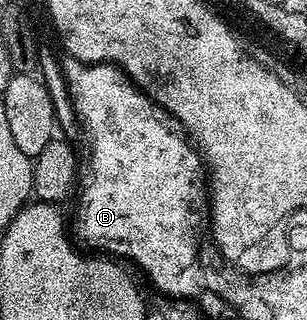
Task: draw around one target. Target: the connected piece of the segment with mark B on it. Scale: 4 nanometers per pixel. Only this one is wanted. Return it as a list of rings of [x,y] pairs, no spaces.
[[[71,55],[64,57],[60,71],[63,73],[69,96],[75,111],[85,117],[94,148],[94,178],[86,189],[80,189],[81,201],[77,204],[77,232],[93,248],[113,248],[112,255],[126,256],[142,268],[144,275],[155,276],[152,287],[166,292],[169,298],[193,296],[201,292],[202,274],[193,250],[165,250],[155,244],[155,218],[161,218],[161,228],[179,228],[185,220],[185,210],[167,210],[173,204],[171,196],[177,196],[179,186],[185,184],[185,172],[191,172],[195,164],[190,137],[172,114],[160,108],[151,97],[145,95],[120,68],[112,64],[86,64]]]

